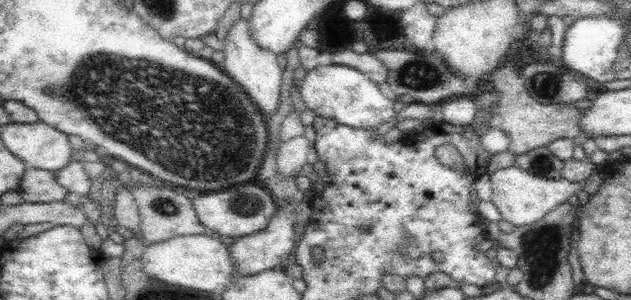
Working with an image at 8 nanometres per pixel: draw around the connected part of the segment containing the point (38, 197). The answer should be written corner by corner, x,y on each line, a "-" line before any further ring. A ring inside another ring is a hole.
28,168
16,188
22,203
50,204
62,201
66,189
56,183
55,174
48,170

